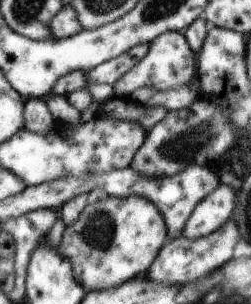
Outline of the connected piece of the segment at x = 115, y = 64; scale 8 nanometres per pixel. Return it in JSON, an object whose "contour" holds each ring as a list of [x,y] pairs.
{"contour":[[[149,44],[135,45],[126,53],[119,55],[119,57],[100,64],[94,69],[87,70],[85,72],[85,79],[89,83],[95,83],[95,85],[101,83],[113,86],[113,83],[117,83],[131,67],[137,65],[147,55],[148,50]]]}

